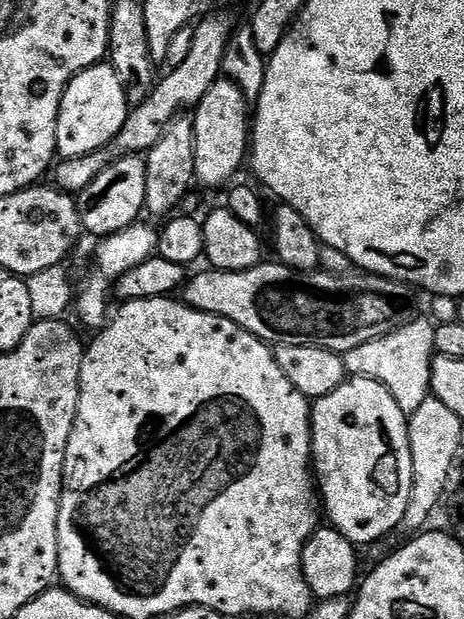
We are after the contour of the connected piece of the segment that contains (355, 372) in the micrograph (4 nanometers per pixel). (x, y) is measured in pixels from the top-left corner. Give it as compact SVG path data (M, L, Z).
M414 317L395 332L349 350L343 356L345 369L350 375L370 378L383 384L383 388L387 388L387 392L395 396L395 404L399 404L399 408L403 408L407 416L413 414L419 404L428 402L431 398L429 385L435 357L435 326L428 317L425 318Z

